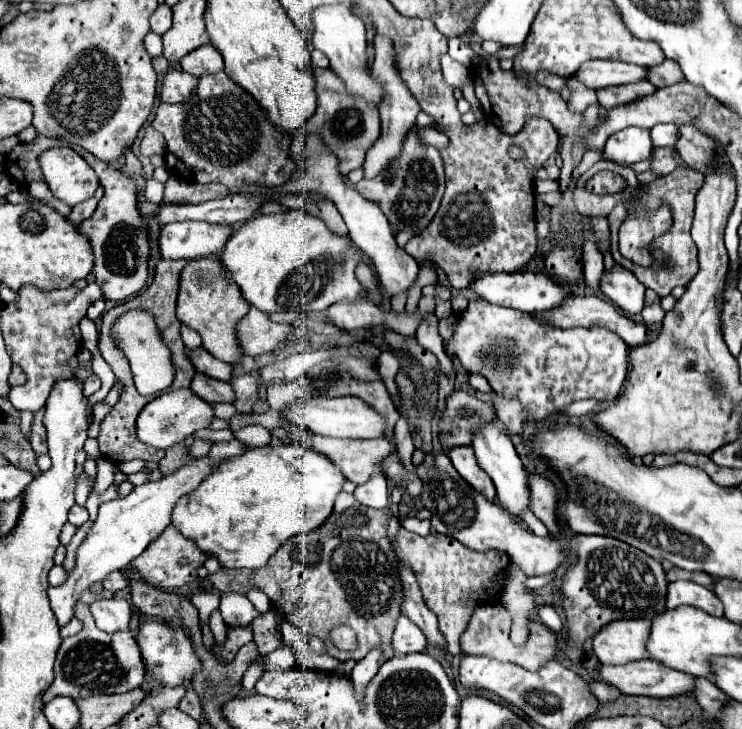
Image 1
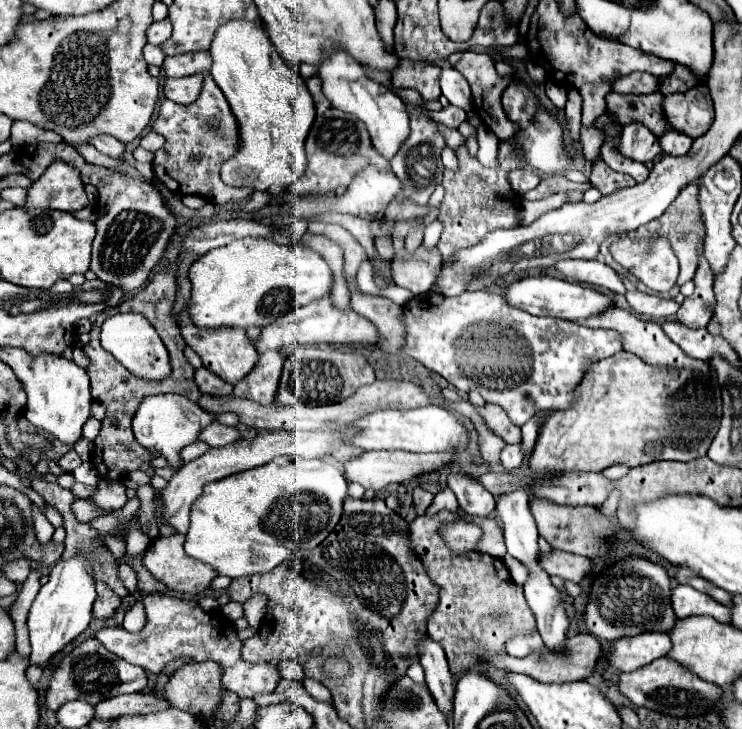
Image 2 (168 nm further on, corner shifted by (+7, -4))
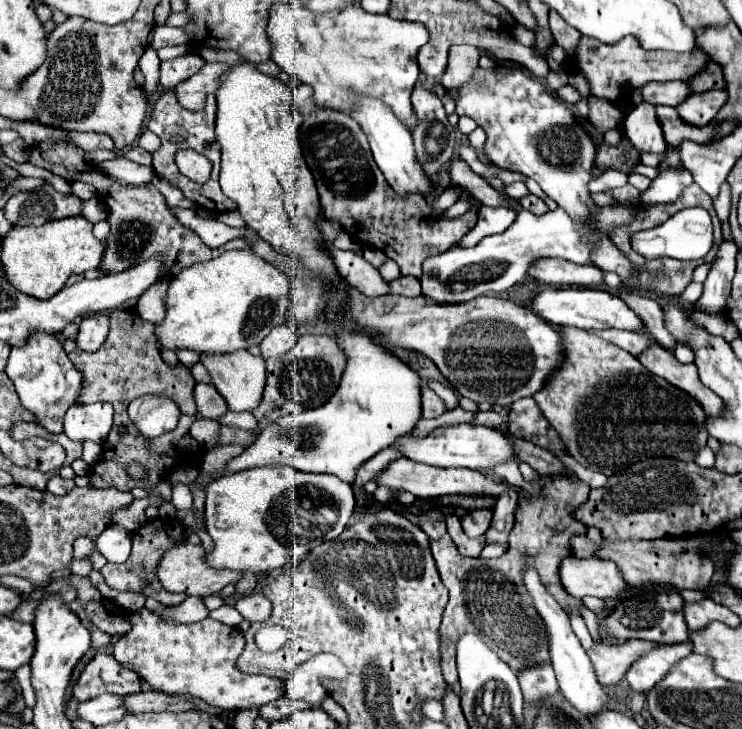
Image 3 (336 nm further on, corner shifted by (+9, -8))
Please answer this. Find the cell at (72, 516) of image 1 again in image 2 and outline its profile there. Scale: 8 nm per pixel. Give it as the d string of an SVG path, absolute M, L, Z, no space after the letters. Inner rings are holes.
M74 500L72 512L76 512L76 520L82 520L82 522L90 522L98 514L86 500Z

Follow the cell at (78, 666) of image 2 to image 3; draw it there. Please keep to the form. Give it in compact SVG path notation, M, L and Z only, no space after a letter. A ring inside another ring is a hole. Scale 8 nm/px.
M98 652L90 664L84 668L80 680L74 686L74 698L86 702L104 692L114 692L118 696L140 692L140 676L124 666L120 666L106 652Z

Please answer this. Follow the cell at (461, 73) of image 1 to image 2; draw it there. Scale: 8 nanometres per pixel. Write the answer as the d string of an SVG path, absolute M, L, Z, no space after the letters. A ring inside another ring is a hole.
M442 66L440 72L440 88L442 94L448 98L450 104L464 108L466 112L472 110L472 96L470 96L470 86L464 80L464 76L452 68L452 66Z

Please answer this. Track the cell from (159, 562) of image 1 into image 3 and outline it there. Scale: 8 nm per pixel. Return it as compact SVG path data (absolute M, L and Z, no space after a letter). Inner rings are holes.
M178 544L174 548L170 548L160 562L158 568L158 578L162 582L162 586L170 592L184 592L188 596L210 596L210 594L218 594L224 586L228 584L238 584L242 580L242 572L238 570L218 570L206 564L206 552L202 546L196 544Z

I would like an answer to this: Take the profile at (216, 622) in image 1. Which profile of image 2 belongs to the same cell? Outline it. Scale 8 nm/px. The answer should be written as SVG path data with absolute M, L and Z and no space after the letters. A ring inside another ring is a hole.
M133 528L132 532L128 534L126 542L126 553L133 558L147 549L150 538L143 532L140 532L138 528Z

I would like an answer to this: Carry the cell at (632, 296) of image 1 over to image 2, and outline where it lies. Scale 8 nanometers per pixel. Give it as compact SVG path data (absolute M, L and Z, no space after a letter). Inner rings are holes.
M562 260L556 264L556 268L572 282L602 286L616 294L626 294L622 278L600 260Z

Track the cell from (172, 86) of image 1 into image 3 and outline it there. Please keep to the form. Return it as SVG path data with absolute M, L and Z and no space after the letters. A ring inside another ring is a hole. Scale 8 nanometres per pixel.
M206 64L200 72L196 72L192 78L180 82L174 92L180 100L180 104L186 110L200 110L204 106L204 100L210 94L216 94L220 88L220 78L230 70L228 64Z

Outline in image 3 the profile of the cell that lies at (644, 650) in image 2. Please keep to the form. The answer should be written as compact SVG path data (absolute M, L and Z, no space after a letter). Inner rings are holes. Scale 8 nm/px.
M690 642L670 644L670 646L660 644L652 652L638 658L628 670L626 680L630 684L630 690L638 694L648 692L666 676L666 672L670 672L670 666L674 666L680 658L686 658L690 654L692 654Z

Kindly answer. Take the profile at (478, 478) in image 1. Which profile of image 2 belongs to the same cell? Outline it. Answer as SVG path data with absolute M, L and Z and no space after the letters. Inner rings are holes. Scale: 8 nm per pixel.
M464 472L448 474L448 488L452 488L460 508L470 516L486 518L494 510L494 496L476 478Z

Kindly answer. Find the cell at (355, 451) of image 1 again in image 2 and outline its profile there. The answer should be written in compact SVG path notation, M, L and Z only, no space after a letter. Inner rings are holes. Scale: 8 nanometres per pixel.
M382 450L382 452L364 452L360 456L354 456L350 460L344 462L344 474L348 482L356 482L360 486L364 486L366 490L382 490L390 484L402 484L408 482L420 474L432 472L442 464L450 464L454 462L456 456L454 454L412 454L412 452L404 452L404 450Z

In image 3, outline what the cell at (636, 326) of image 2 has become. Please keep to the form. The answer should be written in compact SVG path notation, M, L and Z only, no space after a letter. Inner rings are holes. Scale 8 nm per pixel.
M650 344L638 358L652 374L664 378L666 382L674 384L678 390L690 394L698 404L702 404L702 410L706 416L720 416L722 408L726 408L718 394L710 392L700 380L698 380L698 368L694 364L680 364L672 352L666 352L658 344Z

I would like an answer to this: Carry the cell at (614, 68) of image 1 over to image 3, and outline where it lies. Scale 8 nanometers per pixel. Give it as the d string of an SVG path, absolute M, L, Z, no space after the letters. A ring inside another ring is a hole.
M648 82L642 88L642 96L650 104L662 104L662 106L678 106L686 96L690 96L690 84L688 82Z

